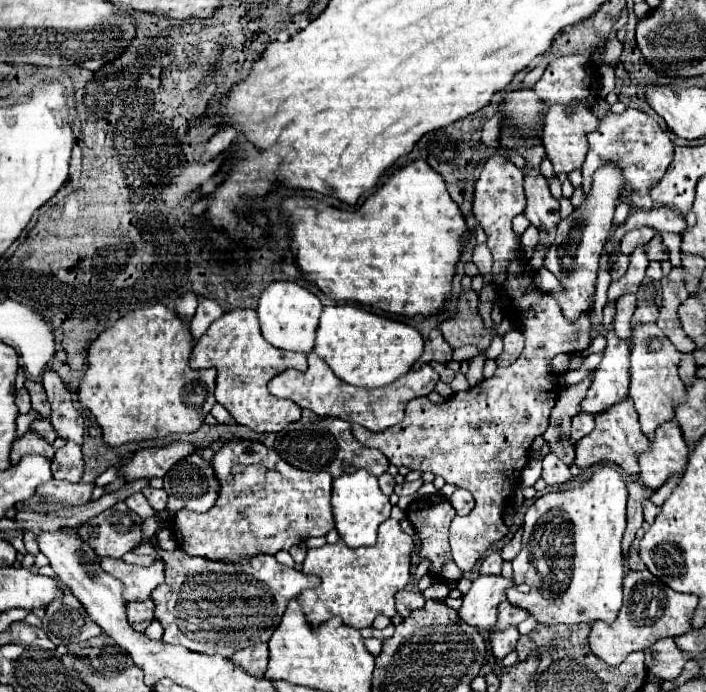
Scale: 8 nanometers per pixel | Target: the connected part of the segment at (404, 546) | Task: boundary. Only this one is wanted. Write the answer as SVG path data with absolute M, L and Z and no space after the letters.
M387 519L379 525L377 543L371 547L349 549L339 539L333 545L325 543L319 549L309 549L301 571L307 575L317 575L321 579L319 587L307 589L297 595L301 611L305 613L309 625L317 629L323 621L329 621L331 617L341 617L345 625L365 629L371 627L377 615L393 617L395 593L401 591L411 579L409 567L413 545L413 537L401 531L399 521Z

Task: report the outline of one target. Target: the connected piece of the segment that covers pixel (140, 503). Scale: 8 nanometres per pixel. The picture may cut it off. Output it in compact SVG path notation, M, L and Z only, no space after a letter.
M135 493L135 495L131 495L125 503L129 505L129 509L131 509L133 513L141 515L143 519L147 519L147 517L153 517L153 515L155 515L153 507L147 503L147 499L143 497L143 493Z

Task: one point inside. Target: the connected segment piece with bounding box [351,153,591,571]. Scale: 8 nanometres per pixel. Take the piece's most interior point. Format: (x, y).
(479, 440)

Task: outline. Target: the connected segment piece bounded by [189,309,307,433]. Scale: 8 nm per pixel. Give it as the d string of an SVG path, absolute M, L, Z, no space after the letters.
M233 309L219 317L195 343L189 365L193 369L217 369L217 403L221 403L239 425L255 433L279 433L287 423L299 421L301 417L301 407L289 399L273 397L267 383L285 369L307 369L307 355L273 349L273 345L263 339L253 309Z

